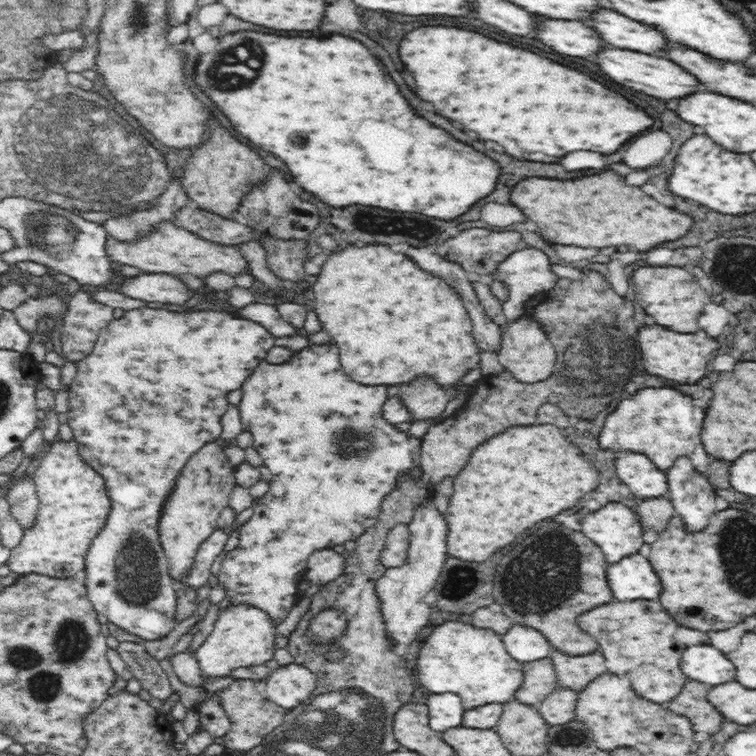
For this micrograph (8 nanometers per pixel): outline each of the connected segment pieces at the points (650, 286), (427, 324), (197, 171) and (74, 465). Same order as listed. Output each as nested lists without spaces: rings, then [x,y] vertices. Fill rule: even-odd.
[[[658,266],[658,268],[638,268],[632,276],[634,286],[636,286],[636,300],[640,306],[656,318],[660,326],[666,326],[674,332],[682,334],[692,334],[698,332],[698,318],[704,310],[704,306],[710,300],[710,296],[700,288],[698,280],[686,272],[684,268],[676,266]]]
[[[354,245],[346,246],[344,248],[338,248],[334,250],[330,256],[326,259],[324,264],[321,266],[321,271],[312,279],[307,285],[307,290],[311,292],[312,297],[316,302],[316,308],[313,310],[316,312],[319,321],[321,322],[322,328],[330,332],[330,336],[334,338],[336,346],[340,348],[340,362],[342,362],[342,368],[344,372],[360,382],[360,384],[366,384],[366,386],[378,387],[384,385],[384,387],[395,386],[398,384],[410,384],[412,380],[416,380],[418,376],[426,376],[434,382],[438,382],[440,388],[448,390],[450,386],[454,386],[458,380],[477,367],[480,360],[477,342],[475,341],[474,334],[472,334],[472,318],[464,304],[462,304],[462,298],[460,294],[448,286],[444,280],[420,270],[414,262],[410,262],[404,254],[396,254],[392,252],[390,248],[386,246],[364,246],[364,248],[354,248]]]
[[[218,126],[218,130],[214,128],[207,142],[198,144],[194,154],[188,157],[180,180],[187,196],[190,196],[200,209],[216,213],[221,218],[231,219],[236,216],[242,198],[250,192],[250,188],[268,178],[271,171],[271,167],[264,164],[264,160],[256,156],[252,148],[238,142],[226,128]],[[206,192],[222,192],[222,194],[206,194]]]
[[[56,441],[32,474],[39,500],[38,515],[32,529],[24,529],[22,542],[10,550],[10,570],[20,575],[43,574],[52,578],[72,578],[85,568],[88,548],[102,531],[110,514],[104,476],[81,457],[79,442]]]

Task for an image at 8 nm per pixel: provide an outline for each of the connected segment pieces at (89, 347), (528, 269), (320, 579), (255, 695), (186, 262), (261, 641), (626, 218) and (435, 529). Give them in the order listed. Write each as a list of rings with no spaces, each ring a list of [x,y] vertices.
[[[86,289],[70,294],[67,311],[60,319],[62,356],[76,364],[84,360],[92,352],[100,331],[112,320],[115,320],[113,308],[92,299]]]
[[[527,246],[525,249],[518,250],[509,254],[498,266],[496,270],[487,276],[485,280],[499,280],[509,286],[509,299],[503,302],[503,314],[507,323],[515,321],[519,316],[524,315],[524,304],[530,298],[536,296],[540,292],[549,291],[558,284],[560,278],[550,271],[552,264],[548,256],[538,248]]]
[[[331,548],[320,549],[309,556],[304,574],[309,582],[325,585],[343,575],[344,569],[345,557]]]
[[[236,679],[224,690],[217,690],[220,695],[220,705],[231,722],[229,731],[225,734],[225,748],[249,751],[262,744],[262,740],[277,726],[283,726],[284,708],[274,704],[267,696],[267,686],[264,680]]]
[[[164,222],[152,236],[142,238],[138,244],[120,243],[119,240],[107,235],[106,253],[113,261],[140,268],[145,273],[168,274],[175,277],[178,274],[192,274],[202,279],[214,272],[222,272],[222,274],[230,274],[234,277],[242,272],[250,274],[248,262],[244,260],[244,256],[236,250],[236,247],[204,240],[179,226],[171,226],[167,222]]]
[[[236,604],[219,613],[214,628],[195,651],[202,678],[224,678],[232,670],[258,667],[274,658],[274,639],[278,636],[276,624],[264,611],[249,604]]]
[[[602,172],[576,180],[526,178],[510,192],[514,206],[536,224],[536,230],[550,244],[606,248],[632,246],[636,252],[646,252],[662,242],[682,238],[692,226],[692,218],[674,208],[658,204],[640,188],[624,184],[616,172]]]
[[[434,504],[417,506],[413,520],[408,524],[410,531],[410,546],[406,564],[399,567],[387,567],[386,572],[376,580],[376,595],[380,597],[380,611],[384,617],[384,625],[388,631],[388,643],[391,639],[398,644],[412,644],[418,632],[430,620],[430,608],[420,608],[422,598],[436,586],[444,562],[448,556],[446,540],[448,524]]]

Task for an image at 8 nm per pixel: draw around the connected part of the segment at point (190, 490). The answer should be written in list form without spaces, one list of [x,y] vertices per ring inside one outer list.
[[[215,442],[202,446],[194,453],[176,477],[171,492],[161,506],[157,528],[168,570],[178,586],[192,566],[197,548],[218,529],[218,518],[229,506],[229,495],[236,485],[235,466],[230,464],[222,446]]]

